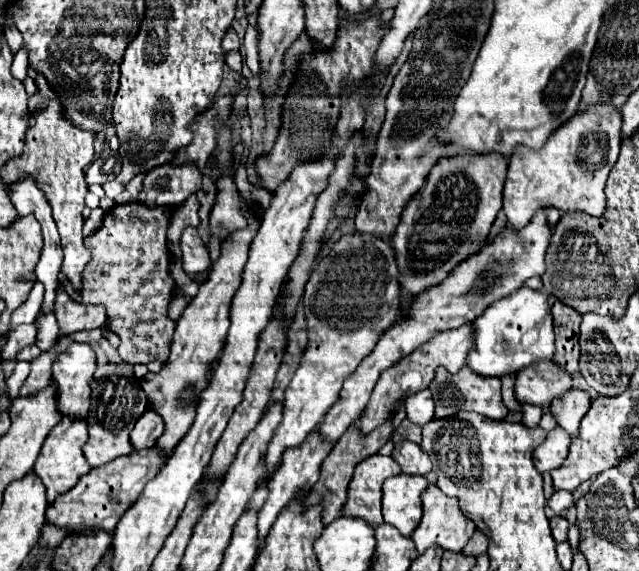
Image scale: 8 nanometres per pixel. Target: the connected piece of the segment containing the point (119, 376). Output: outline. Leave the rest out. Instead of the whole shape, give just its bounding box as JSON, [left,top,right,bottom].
[83,348,149,466]

